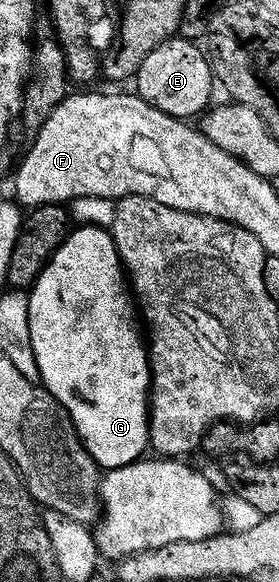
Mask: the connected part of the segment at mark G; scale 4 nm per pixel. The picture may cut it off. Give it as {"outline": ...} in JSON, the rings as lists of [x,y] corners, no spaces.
{"outline":[[[94,226],[72,227],[31,285],[27,309],[29,338],[37,358],[39,380],[75,423],[85,450],[89,450],[89,454],[103,470],[120,468],[140,459],[146,453],[143,451],[149,448],[149,348],[141,335],[137,308],[125,279],[123,261],[119,258],[110,231]]]}

